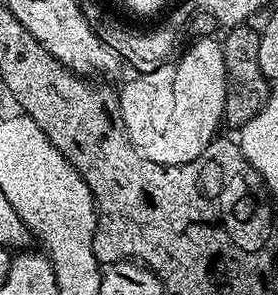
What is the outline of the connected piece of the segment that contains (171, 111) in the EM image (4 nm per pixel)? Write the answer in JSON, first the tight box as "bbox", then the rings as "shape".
{"bbox":[119,37,227,166],"shape":[[[216,37],[202,38],[196,41],[188,50],[188,52],[181,54],[172,61],[153,69],[150,73],[138,74],[134,79],[128,81],[123,87],[119,89],[119,102],[121,104],[121,116],[124,117],[125,127],[128,128],[129,138],[132,140],[138,151],[153,163],[158,163],[161,166],[183,166],[190,163],[203,154],[203,149],[207,144],[215,139],[215,134],[218,126],[221,127],[225,117],[226,111],[226,90],[227,90],[227,69],[224,68],[224,54],[221,41]]]}

